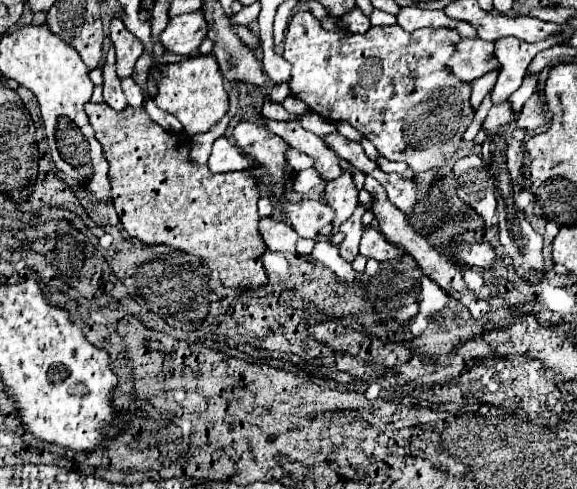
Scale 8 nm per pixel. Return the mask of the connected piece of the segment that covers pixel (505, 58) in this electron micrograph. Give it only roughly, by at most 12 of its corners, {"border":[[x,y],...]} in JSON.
{"border":[[512,36],[496,40],[502,64],[490,96],[508,100],[520,88],[528,64],[540,50],[558,44],[558,36],[528,44]]}

